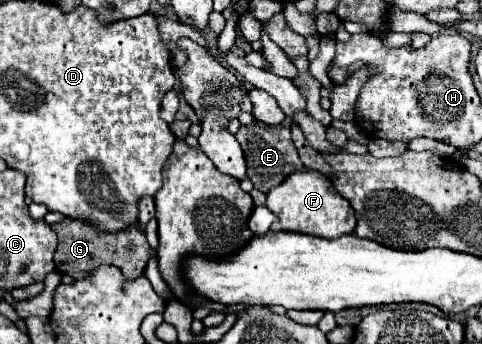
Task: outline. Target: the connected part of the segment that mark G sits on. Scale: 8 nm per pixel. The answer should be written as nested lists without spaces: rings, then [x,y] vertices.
[[[63,218],[61,222],[53,224],[51,228],[57,232],[58,246],[54,255],[54,263],[61,274],[69,272],[69,276],[79,280],[79,278],[87,278],[87,274],[91,274],[91,270],[95,270],[103,264],[117,266],[125,274],[127,280],[135,280],[139,276],[143,276],[143,272],[145,272],[145,266],[149,260],[149,242],[145,238],[145,232],[135,224],[121,232],[101,232],[83,220]]]

